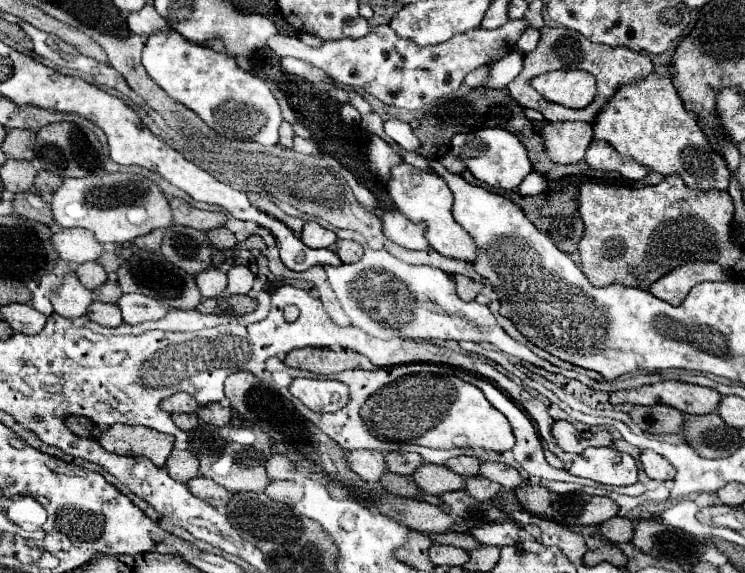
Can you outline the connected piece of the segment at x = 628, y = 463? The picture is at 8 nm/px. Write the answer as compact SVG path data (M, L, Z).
M588 448L578 454L568 468L570 474L590 478L600 484L628 486L636 484L636 462L630 454L618 452L616 448Z

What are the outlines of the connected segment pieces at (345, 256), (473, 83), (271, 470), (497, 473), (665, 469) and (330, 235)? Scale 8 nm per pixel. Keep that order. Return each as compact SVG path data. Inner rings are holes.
M338 240L336 242L336 256L344 264L358 262L362 258L362 246L358 242L352 242L352 240Z
M480 66L480 68L472 70L472 72L464 78L464 84L466 84L466 86L470 86L470 88L478 88L478 86L482 86L482 84L484 84L484 80L486 80L488 72L490 72L490 66Z
M274 454L266 462L266 468L268 468L268 476L274 480L288 480L296 474L296 466L292 464L292 460L288 460L286 456L280 456L280 454Z
M484 462L480 466L480 474L492 482L502 484L506 490L516 490L524 484L522 476L518 474L516 468L512 466L504 466L504 464L496 464L496 462Z
M644 450L640 460L644 464L644 472L648 474L648 478L654 478L654 480L672 480L674 478L676 470L660 454L656 454L652 450Z
M306 222L300 238L308 248L330 248L338 240L332 230L320 226L318 222Z

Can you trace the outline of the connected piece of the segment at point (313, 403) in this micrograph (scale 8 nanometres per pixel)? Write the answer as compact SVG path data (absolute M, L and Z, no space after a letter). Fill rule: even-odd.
M294 378L290 392L310 410L336 412L348 402L348 388L330 378Z

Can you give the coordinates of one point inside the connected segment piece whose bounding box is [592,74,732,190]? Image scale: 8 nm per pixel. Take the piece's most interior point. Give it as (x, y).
(646, 121)

